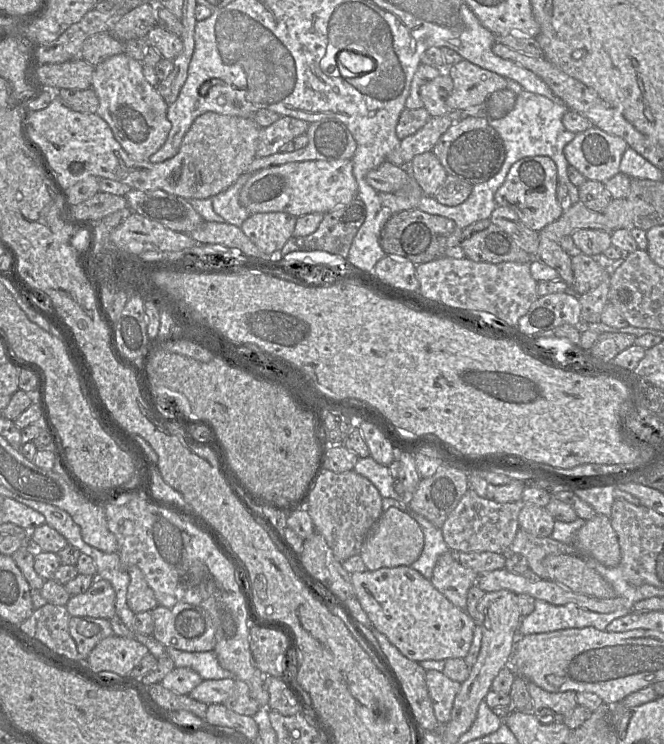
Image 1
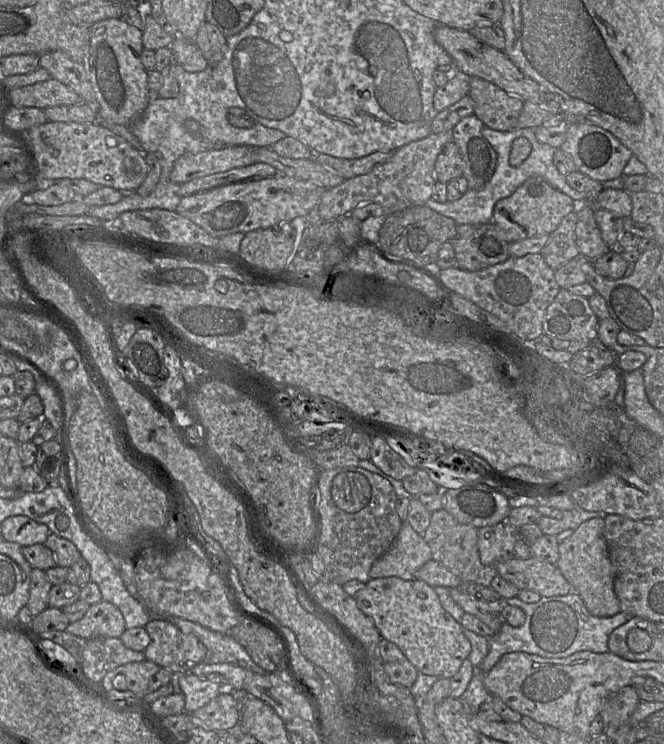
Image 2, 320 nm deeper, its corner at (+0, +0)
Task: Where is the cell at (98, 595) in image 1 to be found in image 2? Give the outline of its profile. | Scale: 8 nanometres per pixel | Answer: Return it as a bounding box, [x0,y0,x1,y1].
[65,600,126,640]

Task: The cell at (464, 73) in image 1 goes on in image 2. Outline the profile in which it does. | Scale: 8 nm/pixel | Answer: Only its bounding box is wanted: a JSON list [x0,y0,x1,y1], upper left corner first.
[468,78,524,131]

